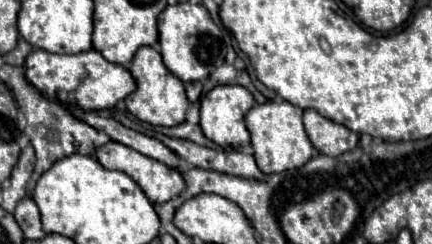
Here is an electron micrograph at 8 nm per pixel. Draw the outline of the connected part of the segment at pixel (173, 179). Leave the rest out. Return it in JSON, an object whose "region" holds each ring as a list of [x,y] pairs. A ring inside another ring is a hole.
{"region":[[[109,141],[107,145],[99,147],[95,155],[97,155],[97,161],[105,169],[119,169],[119,171],[127,173],[143,189],[143,193],[149,197],[149,201],[153,201],[153,203],[165,203],[165,201],[173,199],[175,195],[179,195],[185,189],[183,177],[181,177],[181,173],[177,169],[171,169],[171,167],[163,165],[161,161],[155,161],[155,159],[151,159],[147,155],[141,155],[139,151],[135,151],[135,149],[131,149],[131,147],[123,145],[123,143]]]}

